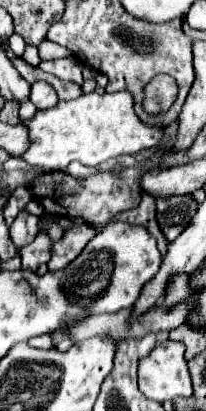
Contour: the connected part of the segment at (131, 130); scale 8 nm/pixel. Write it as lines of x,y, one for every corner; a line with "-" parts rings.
128,90
114,94
82,94
76,100
58,102
54,108
36,112
36,116
24,124
30,128
32,144
22,158
32,166
40,166
50,172
64,170
72,160
96,168
110,158
154,148
164,136
164,126
150,126
138,120
134,112
134,98

